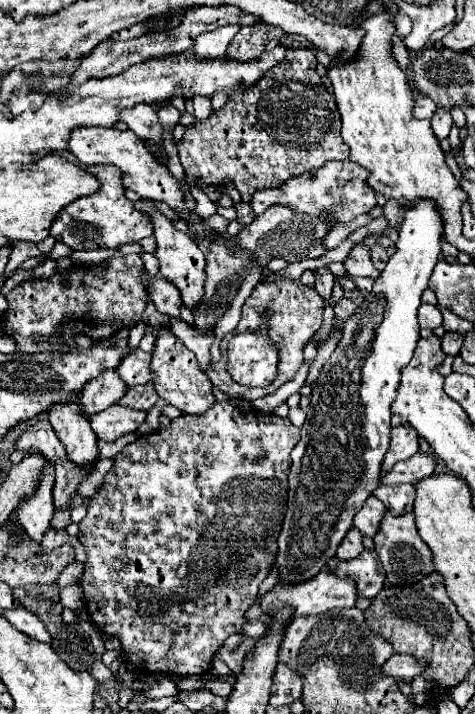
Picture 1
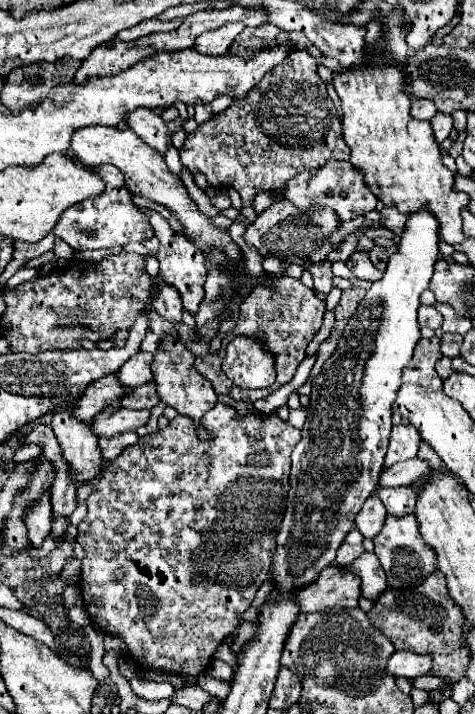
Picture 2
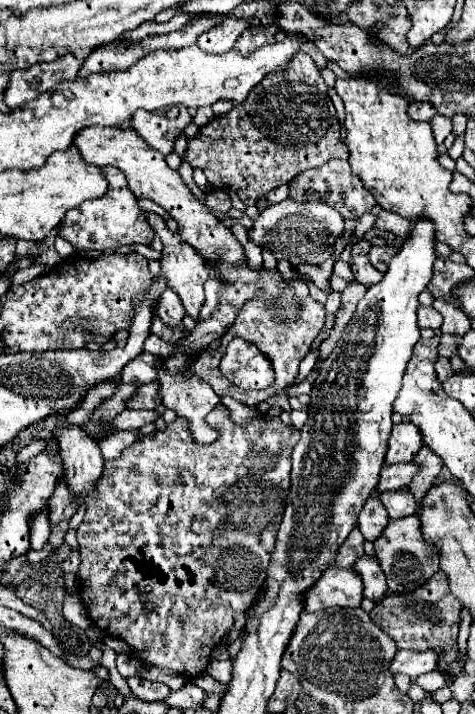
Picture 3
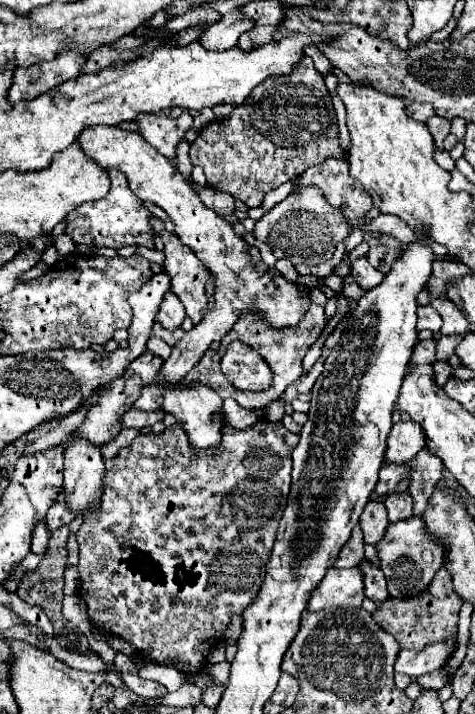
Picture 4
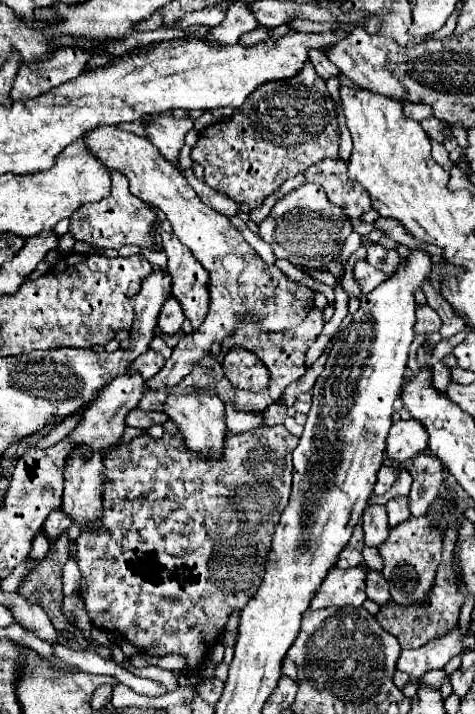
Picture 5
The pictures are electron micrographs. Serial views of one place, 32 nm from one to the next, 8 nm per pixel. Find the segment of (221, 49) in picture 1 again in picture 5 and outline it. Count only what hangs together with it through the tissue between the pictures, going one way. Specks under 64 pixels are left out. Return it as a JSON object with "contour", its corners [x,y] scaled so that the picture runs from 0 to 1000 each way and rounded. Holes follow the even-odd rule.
{"contour":[[[493,3],[484,8],[484,14],[476,17],[472,31],[459,34],[459,36],[438,39],[438,48],[434,48],[429,56],[442,59],[442,62],[488,64],[488,62],[501,59],[501,53],[514,45],[526,45],[539,36],[543,36],[539,34],[539,25],[522,17],[522,6],[518,3]]]}

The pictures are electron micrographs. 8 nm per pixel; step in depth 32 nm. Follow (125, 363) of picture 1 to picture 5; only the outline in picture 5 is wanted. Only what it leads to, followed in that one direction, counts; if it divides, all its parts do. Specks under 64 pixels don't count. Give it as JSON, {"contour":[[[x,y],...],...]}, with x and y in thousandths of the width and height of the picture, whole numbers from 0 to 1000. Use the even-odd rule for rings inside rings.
{"contour":[[[320,490],[303,493],[303,499],[291,499],[278,510],[274,510],[274,521],[291,521],[307,535],[316,529],[328,527],[328,521],[337,521],[337,515],[345,513],[345,501]]]}

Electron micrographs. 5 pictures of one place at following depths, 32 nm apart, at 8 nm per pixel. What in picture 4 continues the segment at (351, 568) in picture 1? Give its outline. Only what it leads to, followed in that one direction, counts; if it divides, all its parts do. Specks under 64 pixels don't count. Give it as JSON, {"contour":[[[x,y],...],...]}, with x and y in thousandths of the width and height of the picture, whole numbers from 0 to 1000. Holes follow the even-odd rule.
{"contour":[[[762,784],[754,790],[754,796],[766,804],[771,838],[779,838],[787,843],[808,843],[817,838],[817,826],[813,826],[813,810],[808,810],[804,798],[792,790],[783,790],[779,784]]]}

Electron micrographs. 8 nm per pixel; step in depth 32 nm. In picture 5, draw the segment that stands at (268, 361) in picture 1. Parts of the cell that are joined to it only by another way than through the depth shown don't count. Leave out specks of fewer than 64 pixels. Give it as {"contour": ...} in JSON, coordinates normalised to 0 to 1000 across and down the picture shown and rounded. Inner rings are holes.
{"contour":[[[493,485],[488,490],[480,490],[467,504],[467,518],[497,543],[531,549],[552,549],[556,543],[564,543],[564,515],[535,493],[518,487]]]}

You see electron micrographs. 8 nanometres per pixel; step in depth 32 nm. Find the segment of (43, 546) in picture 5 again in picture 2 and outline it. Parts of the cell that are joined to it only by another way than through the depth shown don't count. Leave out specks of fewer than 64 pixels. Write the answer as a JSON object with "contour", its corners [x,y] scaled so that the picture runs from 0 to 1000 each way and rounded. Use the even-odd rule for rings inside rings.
{"contour":[[[97,686],[97,692],[88,689],[88,697],[80,700],[80,706],[72,706],[67,714],[55,717],[55,739],[59,739],[59,751],[63,756],[72,756],[72,765],[80,768],[93,754],[105,745],[105,731],[109,731],[109,703],[105,703],[105,689]]]}

